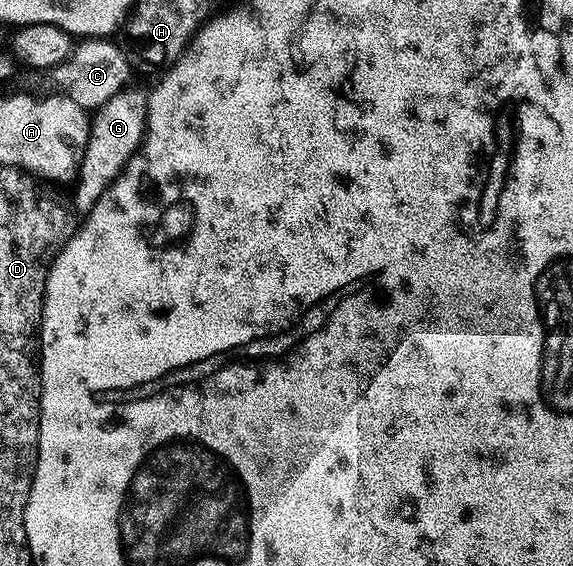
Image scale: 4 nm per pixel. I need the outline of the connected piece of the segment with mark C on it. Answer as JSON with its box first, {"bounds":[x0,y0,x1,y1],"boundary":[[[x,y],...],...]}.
{"bounds":[50,39,132,111],"boundary":[[[84,39],[73,48],[71,56],[51,70],[50,77],[56,80],[55,88],[65,97],[74,99],[78,107],[95,111],[110,99],[129,88],[132,65],[128,57],[112,39]]]}

